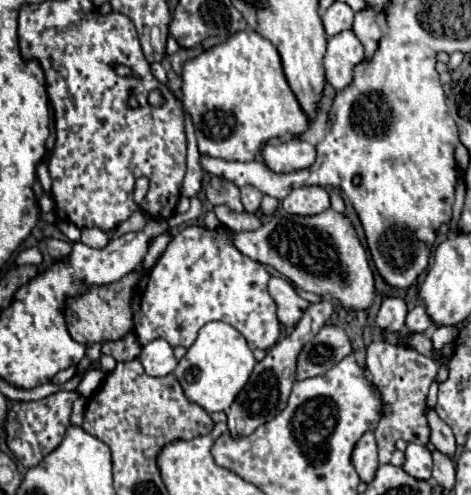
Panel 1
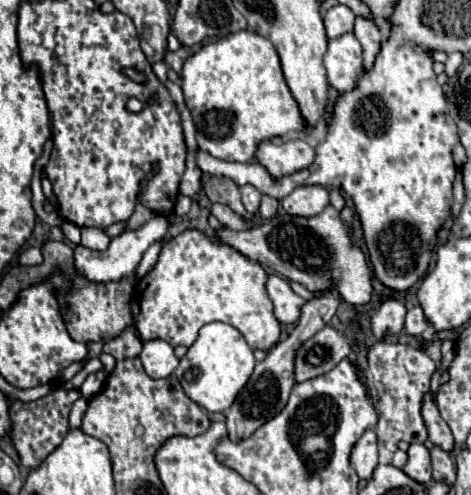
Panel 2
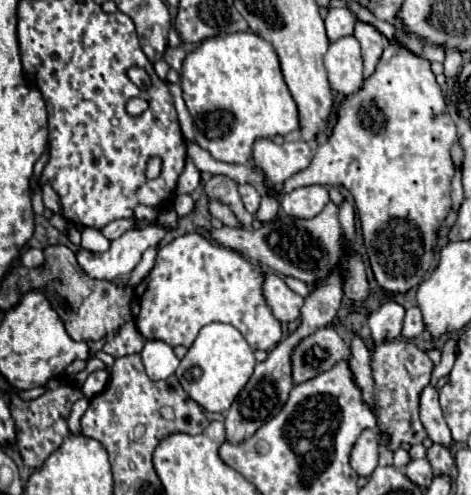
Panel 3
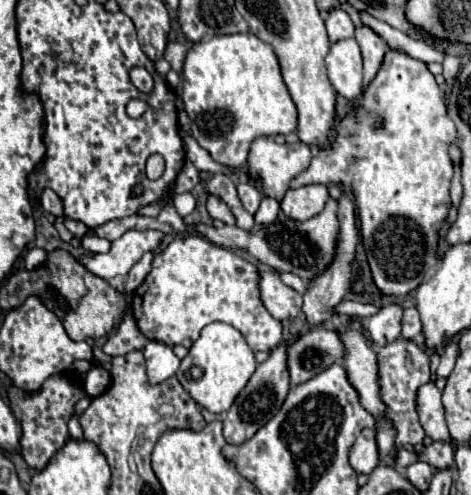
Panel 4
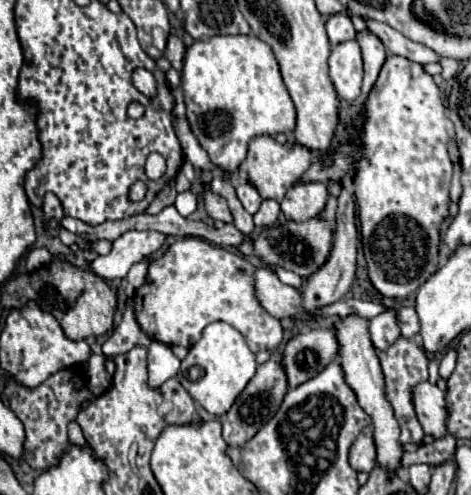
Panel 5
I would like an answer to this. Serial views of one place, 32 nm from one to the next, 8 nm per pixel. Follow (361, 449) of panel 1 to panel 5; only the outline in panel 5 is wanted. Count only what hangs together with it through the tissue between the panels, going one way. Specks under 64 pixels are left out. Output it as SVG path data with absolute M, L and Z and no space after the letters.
M366 426L350 448L350 466L354 470L370 472L376 468L376 446L372 440L372 426Z

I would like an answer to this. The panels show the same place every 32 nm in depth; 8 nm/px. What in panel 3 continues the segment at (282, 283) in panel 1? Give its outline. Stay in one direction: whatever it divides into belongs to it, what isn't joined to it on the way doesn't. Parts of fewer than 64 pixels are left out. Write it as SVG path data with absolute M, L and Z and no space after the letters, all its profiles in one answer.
M274 272L264 274L262 292L264 292L266 304L270 306L274 318L278 318L280 322L292 322L300 316L304 298L300 294L296 294L294 290L290 290L278 274L274 274Z

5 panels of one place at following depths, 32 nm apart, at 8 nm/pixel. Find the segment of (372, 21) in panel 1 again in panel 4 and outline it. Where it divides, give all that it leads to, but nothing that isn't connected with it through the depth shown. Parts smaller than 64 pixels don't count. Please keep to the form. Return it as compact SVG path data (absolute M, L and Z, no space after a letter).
M368 26L356 28L356 40L358 40L360 48L362 48L362 58L364 58L364 84L362 84L362 88L366 90L368 84L376 78L388 46Z

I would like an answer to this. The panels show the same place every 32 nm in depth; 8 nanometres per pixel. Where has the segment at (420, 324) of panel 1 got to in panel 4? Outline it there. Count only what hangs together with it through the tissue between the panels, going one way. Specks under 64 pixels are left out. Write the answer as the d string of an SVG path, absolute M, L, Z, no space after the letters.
M404 308L404 314L402 314L402 336L404 338L414 338L418 336L422 330L422 324L420 324L420 314L416 312L416 308Z

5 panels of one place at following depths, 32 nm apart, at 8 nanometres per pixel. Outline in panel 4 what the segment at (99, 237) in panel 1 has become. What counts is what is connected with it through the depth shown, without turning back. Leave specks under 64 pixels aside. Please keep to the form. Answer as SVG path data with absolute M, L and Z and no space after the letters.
M84 236L82 238L82 246L90 252L96 252L96 254L106 254L110 250L110 242L104 240L104 238L98 238L98 236Z

